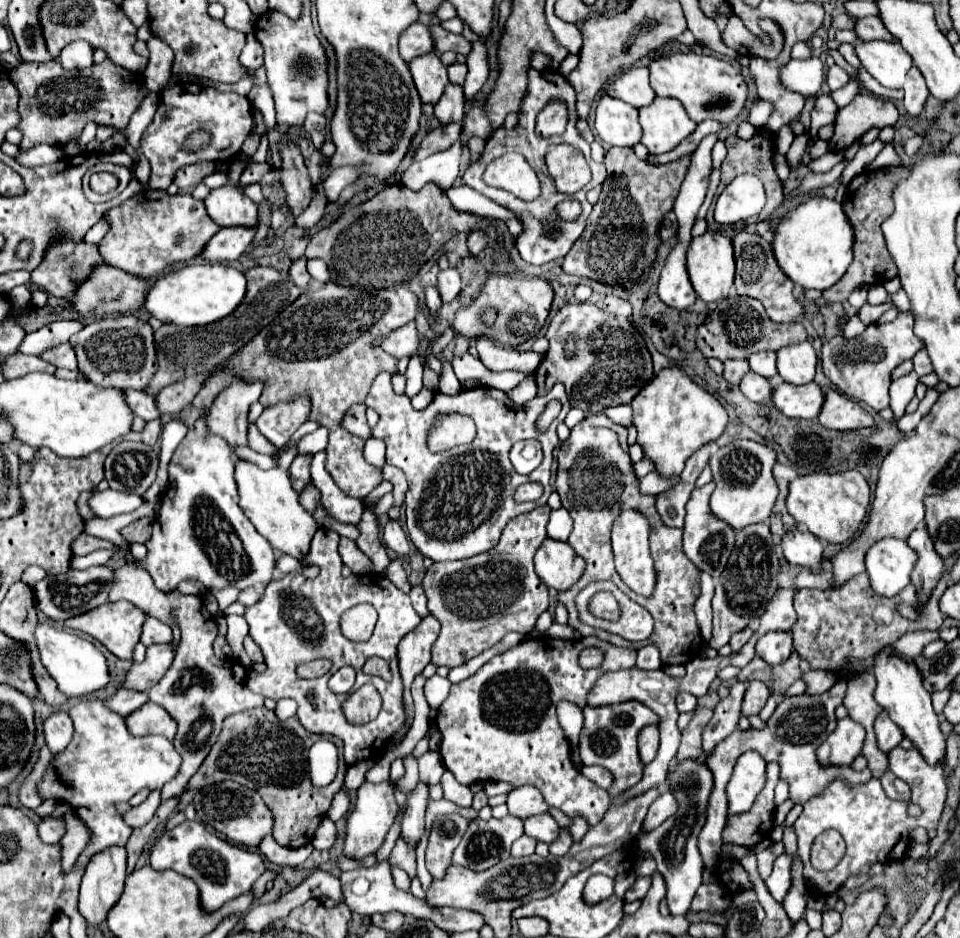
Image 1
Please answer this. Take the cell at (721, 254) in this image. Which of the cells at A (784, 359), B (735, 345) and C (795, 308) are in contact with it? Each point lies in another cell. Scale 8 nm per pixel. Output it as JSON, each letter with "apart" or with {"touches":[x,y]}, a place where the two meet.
{"A":"apart","B":{"touches":[725,297]},"C":{"touches":[735,263]}}

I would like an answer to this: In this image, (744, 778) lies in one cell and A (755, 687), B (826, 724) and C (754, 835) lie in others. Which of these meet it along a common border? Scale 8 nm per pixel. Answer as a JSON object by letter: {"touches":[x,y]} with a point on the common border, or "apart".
{"A":"apart","B":{"touches":[732,772]},"C":{"touches":[756,796]}}

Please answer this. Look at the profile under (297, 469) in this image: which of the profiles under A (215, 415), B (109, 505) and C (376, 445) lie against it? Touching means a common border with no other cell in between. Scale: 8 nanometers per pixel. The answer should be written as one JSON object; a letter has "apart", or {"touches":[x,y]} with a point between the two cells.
{"A":"apart","B":"apart","C":"apart"}

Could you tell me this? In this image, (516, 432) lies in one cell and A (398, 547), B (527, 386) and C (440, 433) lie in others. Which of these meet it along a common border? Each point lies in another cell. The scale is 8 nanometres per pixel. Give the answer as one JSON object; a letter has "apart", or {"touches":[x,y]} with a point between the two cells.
{"A":{"touches":[408,538]},"B":{"touches":[509,397]},"C":{"touches":[454,446]}}

